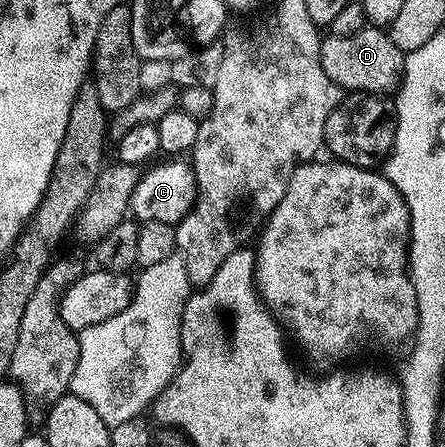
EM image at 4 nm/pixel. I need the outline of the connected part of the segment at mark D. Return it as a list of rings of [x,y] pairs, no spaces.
[[[365,27],[348,38],[340,38],[329,34],[321,37],[320,66],[324,66],[324,74],[332,78],[332,82],[338,84],[339,89],[351,92],[376,92],[390,94],[397,89],[402,82],[402,68],[406,65],[405,55],[398,49],[396,42],[392,42],[389,31]]]

